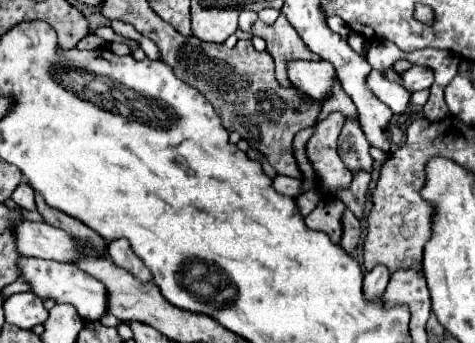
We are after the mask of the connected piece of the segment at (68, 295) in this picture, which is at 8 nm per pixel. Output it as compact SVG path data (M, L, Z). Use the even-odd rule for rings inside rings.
M20 258L20 276L24 276L26 282L30 282L32 292L38 294L40 298L52 298L56 302L66 302L72 304L78 314L86 320L100 320L108 312L108 292L104 290L102 282L92 278L86 272L80 272L78 266L72 264L62 264L54 260L42 260L42 258Z

